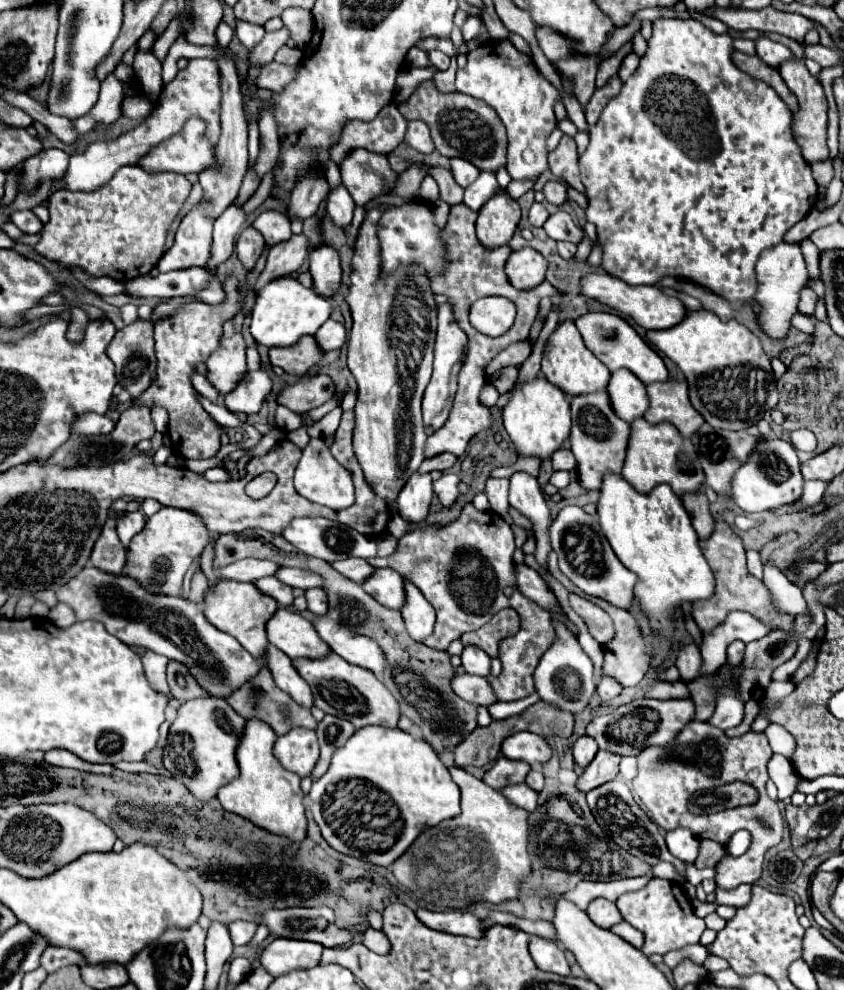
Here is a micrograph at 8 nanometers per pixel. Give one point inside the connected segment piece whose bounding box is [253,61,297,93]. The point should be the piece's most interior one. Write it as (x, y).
(272, 76)

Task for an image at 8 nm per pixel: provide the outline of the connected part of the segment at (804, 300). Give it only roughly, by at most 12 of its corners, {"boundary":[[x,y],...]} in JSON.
{"boundary":[[805,287],[799,301],[799,313],[811,317],[815,313],[817,295]]}

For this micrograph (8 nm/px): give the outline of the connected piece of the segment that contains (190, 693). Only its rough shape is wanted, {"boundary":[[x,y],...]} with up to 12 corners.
{"boundary":[[167,665],[171,695],[181,703],[207,695],[185,665]]}

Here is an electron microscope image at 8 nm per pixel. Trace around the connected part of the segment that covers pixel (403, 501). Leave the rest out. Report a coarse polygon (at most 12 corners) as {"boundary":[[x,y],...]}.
{"boundary":[[413,473],[397,497],[407,523],[427,519],[431,475]]}

